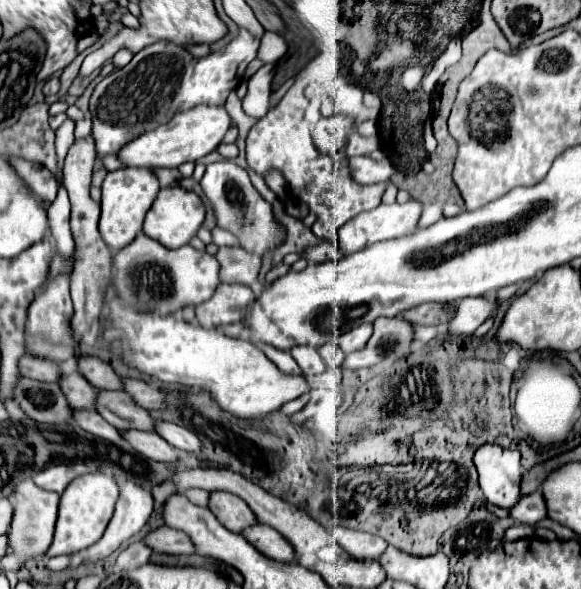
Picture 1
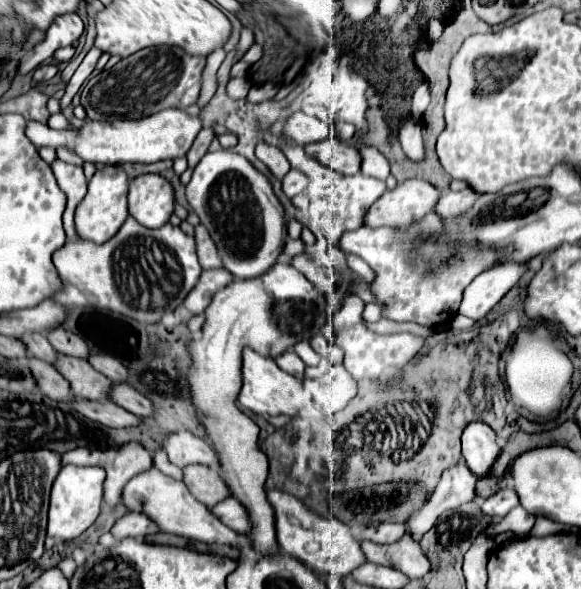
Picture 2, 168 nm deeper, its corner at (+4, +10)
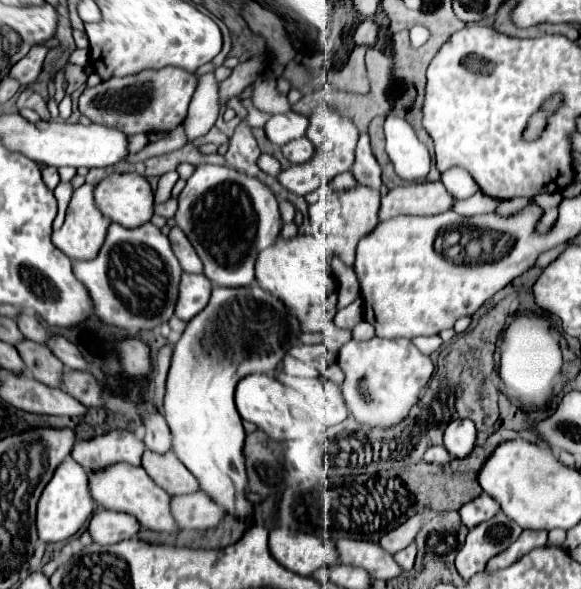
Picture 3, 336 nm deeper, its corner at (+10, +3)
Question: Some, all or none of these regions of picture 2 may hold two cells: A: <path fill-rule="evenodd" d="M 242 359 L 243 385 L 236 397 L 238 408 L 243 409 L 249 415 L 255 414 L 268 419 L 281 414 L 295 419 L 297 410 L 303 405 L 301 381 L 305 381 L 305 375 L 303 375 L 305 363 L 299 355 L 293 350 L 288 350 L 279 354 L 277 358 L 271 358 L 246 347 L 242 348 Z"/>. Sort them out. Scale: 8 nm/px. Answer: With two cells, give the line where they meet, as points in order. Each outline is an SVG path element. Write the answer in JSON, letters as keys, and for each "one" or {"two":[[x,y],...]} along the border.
{"A":{"two":[[274,358],[274,361],[281,368],[300,381]]}}

